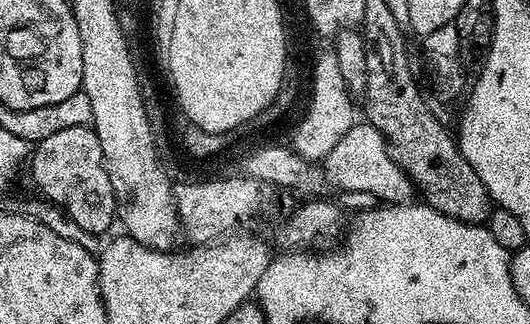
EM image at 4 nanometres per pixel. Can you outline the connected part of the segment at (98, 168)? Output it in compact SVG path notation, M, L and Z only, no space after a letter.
M70 126L70 130L58 130L58 134L50 134L50 138L41 140L35 145L30 156L30 168L32 164L32 184L45 196L49 205L61 208L82 230L90 234L104 232L111 226L112 220L117 219L116 199L110 186L110 174L106 170L106 162L102 158L102 146L98 142L98 134L95 128L89 126Z

